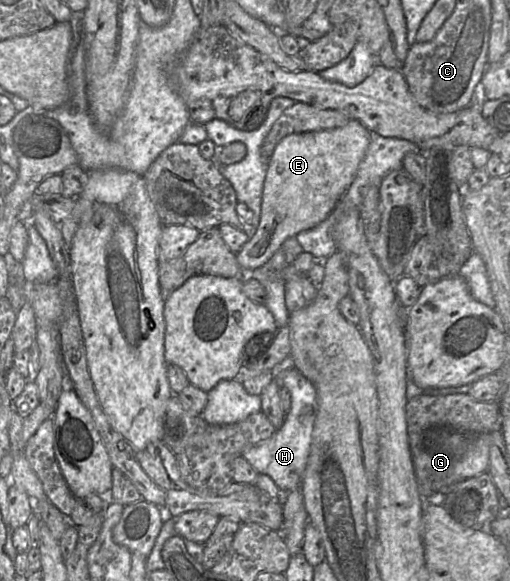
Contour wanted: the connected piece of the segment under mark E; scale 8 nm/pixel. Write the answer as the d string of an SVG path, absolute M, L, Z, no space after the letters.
M350 119L344 126L334 129L290 134L278 142L268 161L259 225L254 236L236 253L244 277L266 264L285 240L317 226L330 215L352 184L369 143L370 131L356 119Z

